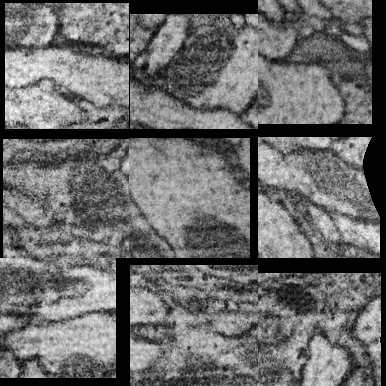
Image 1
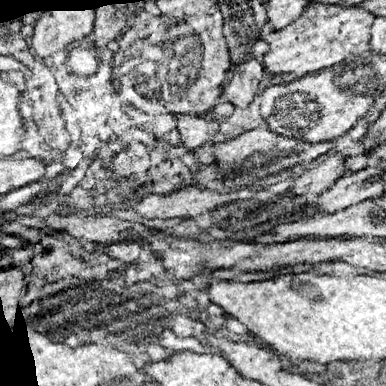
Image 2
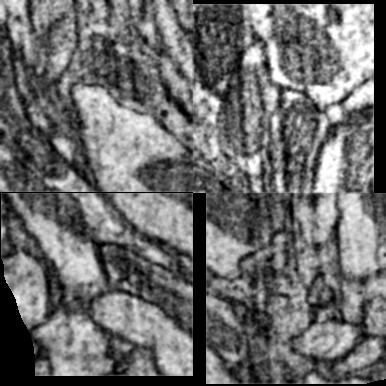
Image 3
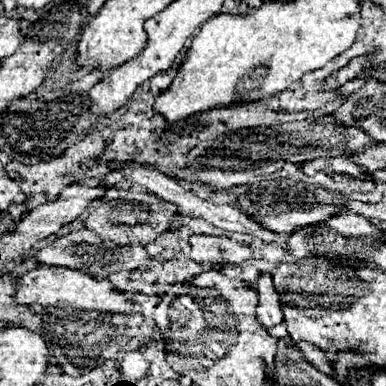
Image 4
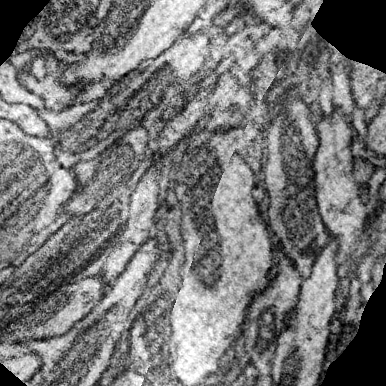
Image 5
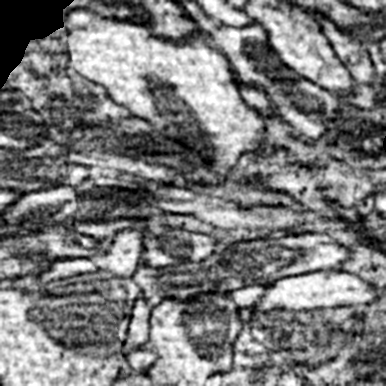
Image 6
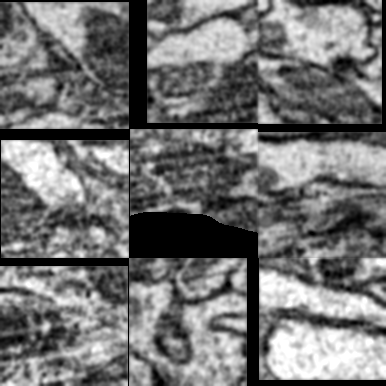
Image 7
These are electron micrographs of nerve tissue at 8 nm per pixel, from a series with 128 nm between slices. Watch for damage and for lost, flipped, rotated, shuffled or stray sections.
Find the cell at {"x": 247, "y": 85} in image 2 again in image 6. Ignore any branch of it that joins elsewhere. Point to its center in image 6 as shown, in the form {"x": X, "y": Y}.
{"x": 139, "y": 329}

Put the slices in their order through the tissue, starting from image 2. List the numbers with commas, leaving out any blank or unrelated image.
2, 4, 6, 5, 3, 7, 1

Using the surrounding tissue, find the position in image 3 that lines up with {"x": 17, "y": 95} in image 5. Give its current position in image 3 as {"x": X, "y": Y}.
{"x": 367, "y": 109}

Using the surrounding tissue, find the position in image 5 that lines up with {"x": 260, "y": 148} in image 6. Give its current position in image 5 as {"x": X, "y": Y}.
{"x": 234, "y": 180}

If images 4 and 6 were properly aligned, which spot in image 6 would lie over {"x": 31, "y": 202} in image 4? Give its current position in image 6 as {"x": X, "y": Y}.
{"x": 374, "y": 201}

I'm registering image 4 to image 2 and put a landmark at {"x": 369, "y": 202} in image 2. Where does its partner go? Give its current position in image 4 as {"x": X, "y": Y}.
{"x": 352, "y": 129}

